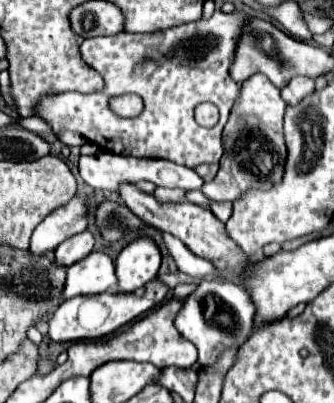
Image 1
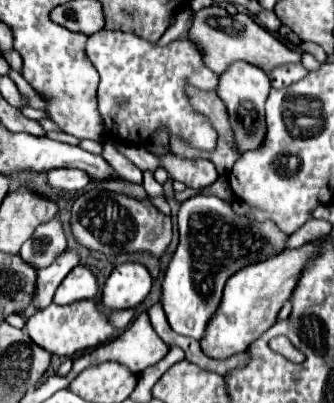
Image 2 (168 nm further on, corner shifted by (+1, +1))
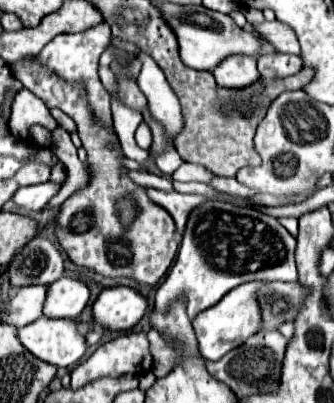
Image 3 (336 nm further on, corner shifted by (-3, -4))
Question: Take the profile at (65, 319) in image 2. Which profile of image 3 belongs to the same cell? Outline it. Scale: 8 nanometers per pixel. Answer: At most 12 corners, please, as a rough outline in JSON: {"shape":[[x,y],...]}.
{"shape":[[38,318],[18,330],[36,358],[72,366],[88,350],[78,322]]}

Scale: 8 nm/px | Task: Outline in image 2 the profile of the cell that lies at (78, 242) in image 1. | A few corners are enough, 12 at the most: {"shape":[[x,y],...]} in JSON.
{"shape":[[64,251],[50,267],[38,271],[32,305],[52,303],[56,287],[78,265],[78,255]]}

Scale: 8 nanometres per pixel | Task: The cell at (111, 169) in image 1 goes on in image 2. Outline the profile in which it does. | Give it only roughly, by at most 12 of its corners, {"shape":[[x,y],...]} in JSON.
{"shape":[[54,169],[46,181],[54,189],[82,191],[90,177],[80,169]]}

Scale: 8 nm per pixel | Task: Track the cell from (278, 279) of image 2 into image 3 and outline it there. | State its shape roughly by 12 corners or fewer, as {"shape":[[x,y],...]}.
{"shape":[[230,290],[192,322],[204,358],[220,360],[262,328],[256,292]]}

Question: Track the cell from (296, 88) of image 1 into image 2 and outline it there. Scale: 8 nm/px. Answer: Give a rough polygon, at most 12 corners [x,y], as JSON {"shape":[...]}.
{"shape":[[302,63],[280,65],[268,73],[274,89],[288,87],[308,71]]}

